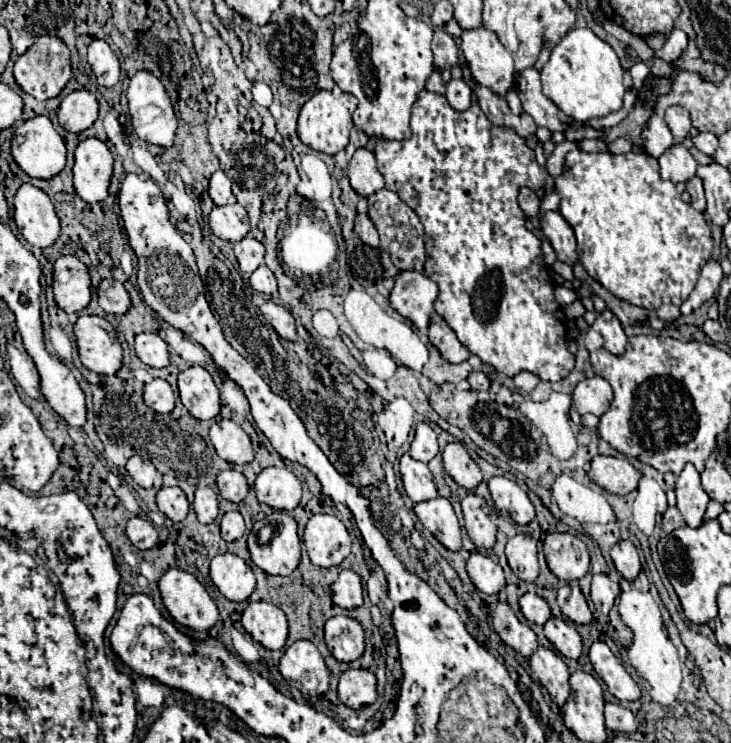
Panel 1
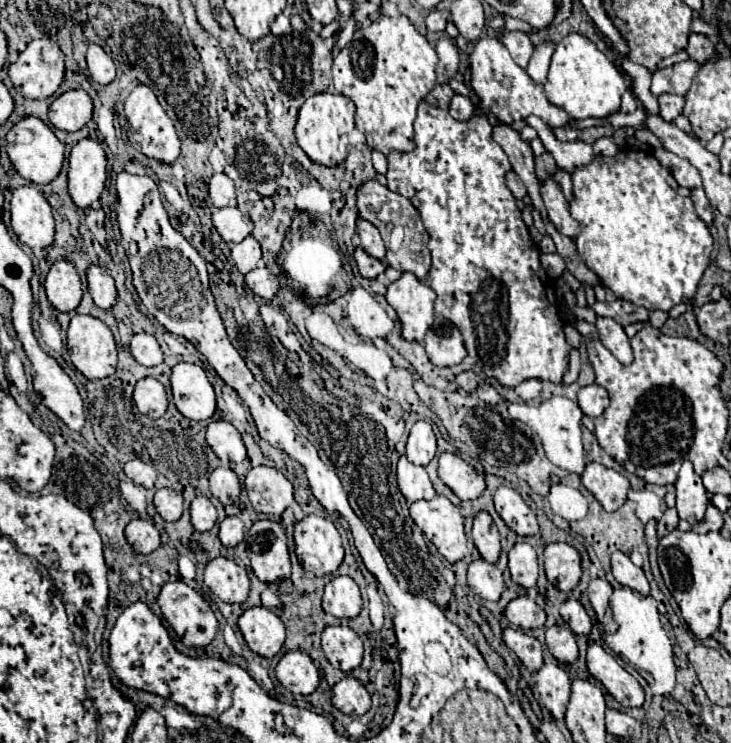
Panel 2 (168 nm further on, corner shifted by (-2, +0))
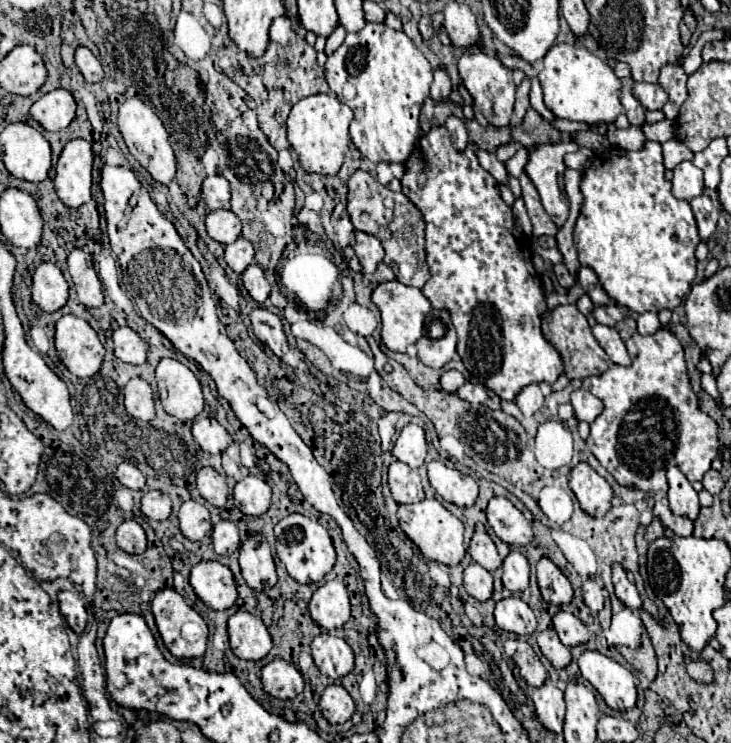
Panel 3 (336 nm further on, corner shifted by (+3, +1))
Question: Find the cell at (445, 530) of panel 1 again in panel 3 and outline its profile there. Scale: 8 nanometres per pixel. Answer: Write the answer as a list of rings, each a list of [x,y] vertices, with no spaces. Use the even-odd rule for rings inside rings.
[[[424,498],[416,504],[402,504],[398,508],[398,522],[406,536],[420,548],[420,552],[428,560],[436,560],[446,566],[456,566],[464,558],[464,524],[452,512],[448,512],[436,498]]]

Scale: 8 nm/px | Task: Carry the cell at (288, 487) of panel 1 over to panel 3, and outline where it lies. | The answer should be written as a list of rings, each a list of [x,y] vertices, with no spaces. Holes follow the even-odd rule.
[[[248,474],[234,486],[234,506],[248,516],[262,516],[272,506],[272,488],[266,480]]]

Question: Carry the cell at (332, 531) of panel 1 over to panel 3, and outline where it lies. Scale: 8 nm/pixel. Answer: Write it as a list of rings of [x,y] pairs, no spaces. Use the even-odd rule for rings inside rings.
[[[290,514],[284,520],[280,520],[274,528],[276,534],[276,554],[286,566],[286,572],[300,584],[310,584],[310,582],[320,582],[334,566],[336,562],[336,552],[332,538],[328,530],[318,524],[316,520],[310,520],[302,514]]]

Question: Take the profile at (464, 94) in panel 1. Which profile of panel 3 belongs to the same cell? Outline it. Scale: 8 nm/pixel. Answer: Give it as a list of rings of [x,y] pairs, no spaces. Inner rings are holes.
[[[448,116],[446,118],[446,128],[450,132],[450,138],[452,138],[452,144],[458,148],[458,150],[464,150],[468,146],[468,130],[464,126],[464,120],[458,118],[458,116]]]

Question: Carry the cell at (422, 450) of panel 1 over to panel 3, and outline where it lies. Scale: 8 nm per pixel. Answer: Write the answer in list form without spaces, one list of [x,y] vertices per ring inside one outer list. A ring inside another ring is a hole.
[[[406,424],[394,444],[392,454],[410,468],[420,468],[426,458],[424,428],[418,424]]]

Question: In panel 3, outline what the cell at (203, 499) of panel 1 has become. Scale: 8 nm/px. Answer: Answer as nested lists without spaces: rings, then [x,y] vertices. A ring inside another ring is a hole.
[[[196,500],[184,502],[178,518],[180,518],[180,530],[188,540],[202,540],[212,530],[210,512],[206,510],[204,504]]]

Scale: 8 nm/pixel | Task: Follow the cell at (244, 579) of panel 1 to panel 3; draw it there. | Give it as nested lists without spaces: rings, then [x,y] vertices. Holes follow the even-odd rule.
[[[220,562],[196,564],[190,574],[190,584],[196,596],[214,610],[226,610],[238,598],[234,576],[230,568]]]

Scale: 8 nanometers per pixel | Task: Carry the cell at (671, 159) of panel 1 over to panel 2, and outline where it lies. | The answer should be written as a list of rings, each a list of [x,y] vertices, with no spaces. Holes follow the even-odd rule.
[[[657,149],[653,153],[667,169],[671,169],[675,181],[681,185],[681,187],[687,187],[687,189],[695,189],[695,187],[701,187],[701,175],[697,171],[697,167],[693,167],[687,159],[681,159],[665,149]]]

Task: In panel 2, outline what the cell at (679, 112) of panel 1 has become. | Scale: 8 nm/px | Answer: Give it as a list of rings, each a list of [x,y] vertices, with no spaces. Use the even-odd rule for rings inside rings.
[[[659,95],[659,113],[665,121],[673,121],[677,115],[683,113],[683,105],[685,105],[685,99],[679,97],[679,95]]]

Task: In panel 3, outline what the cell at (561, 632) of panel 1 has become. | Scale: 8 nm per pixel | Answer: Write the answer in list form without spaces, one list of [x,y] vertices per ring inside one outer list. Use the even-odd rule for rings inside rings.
[[[548,628],[548,630],[538,634],[538,646],[540,646],[542,654],[550,660],[550,664],[554,668],[558,668],[558,670],[566,668],[570,664],[570,660],[572,660],[570,648],[560,642],[560,638],[558,638],[554,628]]]

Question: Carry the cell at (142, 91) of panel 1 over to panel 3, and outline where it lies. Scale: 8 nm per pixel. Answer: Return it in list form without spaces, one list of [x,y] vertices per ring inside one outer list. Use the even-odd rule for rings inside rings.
[[[130,98],[120,106],[118,128],[120,128],[120,134],[122,134],[130,154],[154,176],[156,182],[168,184],[176,174],[176,160],[174,160],[174,150],[168,140],[168,132],[166,132],[162,120],[156,116],[156,112],[150,106],[146,106],[142,100]]]

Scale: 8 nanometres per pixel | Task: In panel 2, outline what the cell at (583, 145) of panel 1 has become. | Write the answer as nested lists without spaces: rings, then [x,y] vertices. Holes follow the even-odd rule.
[[[530,115],[525,121],[527,121],[528,126],[537,131],[545,149],[553,155],[557,167],[568,173],[573,173],[579,167],[593,161],[595,155],[593,155],[591,144],[583,141],[561,142],[557,140],[551,128],[535,115]]]

